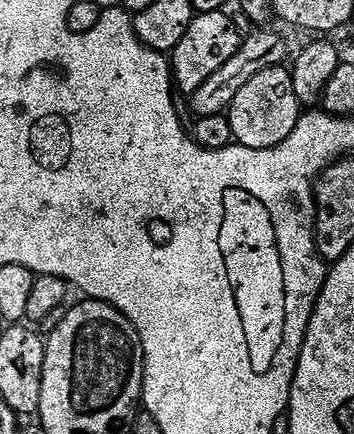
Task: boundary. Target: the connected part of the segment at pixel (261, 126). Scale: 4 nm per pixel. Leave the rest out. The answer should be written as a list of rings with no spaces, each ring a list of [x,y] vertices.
[[[271,65],[262,69],[257,76],[242,85],[238,95],[234,97],[230,106],[230,123],[233,138],[249,147],[265,147],[268,141],[273,144],[290,137],[291,131],[298,125],[302,114],[301,96],[296,94],[292,71],[289,68]]]

